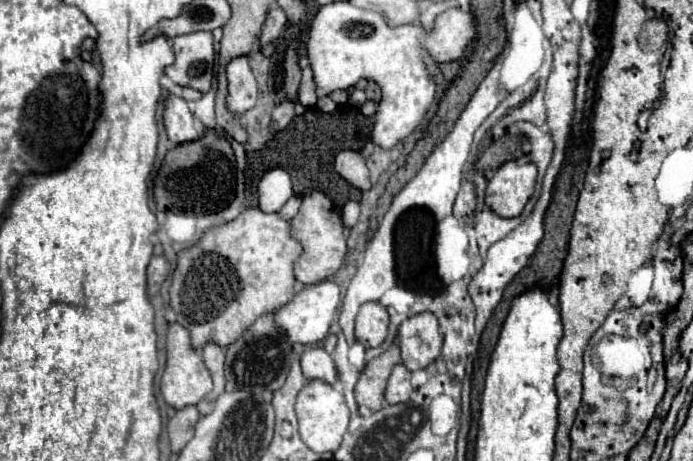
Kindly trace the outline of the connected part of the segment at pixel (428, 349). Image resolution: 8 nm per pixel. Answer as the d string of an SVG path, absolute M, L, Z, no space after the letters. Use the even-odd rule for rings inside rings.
M419 313L405 319L399 325L397 345L401 349L401 361L409 371L419 371L431 365L441 351L443 337L433 313Z

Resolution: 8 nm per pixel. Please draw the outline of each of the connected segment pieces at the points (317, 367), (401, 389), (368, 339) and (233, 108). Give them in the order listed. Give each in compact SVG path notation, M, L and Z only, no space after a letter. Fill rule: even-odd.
M305 347L301 353L301 369L307 379L323 379L329 383L337 381L335 363L323 347Z
M401 363L393 367L393 371L389 375L389 381L387 381L387 389L385 389L387 403L395 405L395 403L409 401L409 397L413 393L413 387L409 383L409 377L411 377L411 373Z
M371 301L363 303L355 319L355 339L365 347L377 347L385 341L389 313L383 305Z
M237 57L227 65L227 109L233 115L243 115L257 101L257 83L247 57Z

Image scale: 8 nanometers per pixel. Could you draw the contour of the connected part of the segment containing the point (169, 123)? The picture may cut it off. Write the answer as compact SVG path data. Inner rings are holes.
M169 93L167 99L165 99L163 125L165 125L167 137L175 145L201 137L201 133L193 127L193 115L191 115L191 111L187 107L187 101L183 97L173 95L173 93Z

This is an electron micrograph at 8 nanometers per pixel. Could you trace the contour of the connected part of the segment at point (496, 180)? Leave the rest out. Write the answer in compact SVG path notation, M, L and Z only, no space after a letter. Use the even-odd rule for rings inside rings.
M509 161L501 165L485 189L485 205L499 217L517 217L535 187L533 163Z

